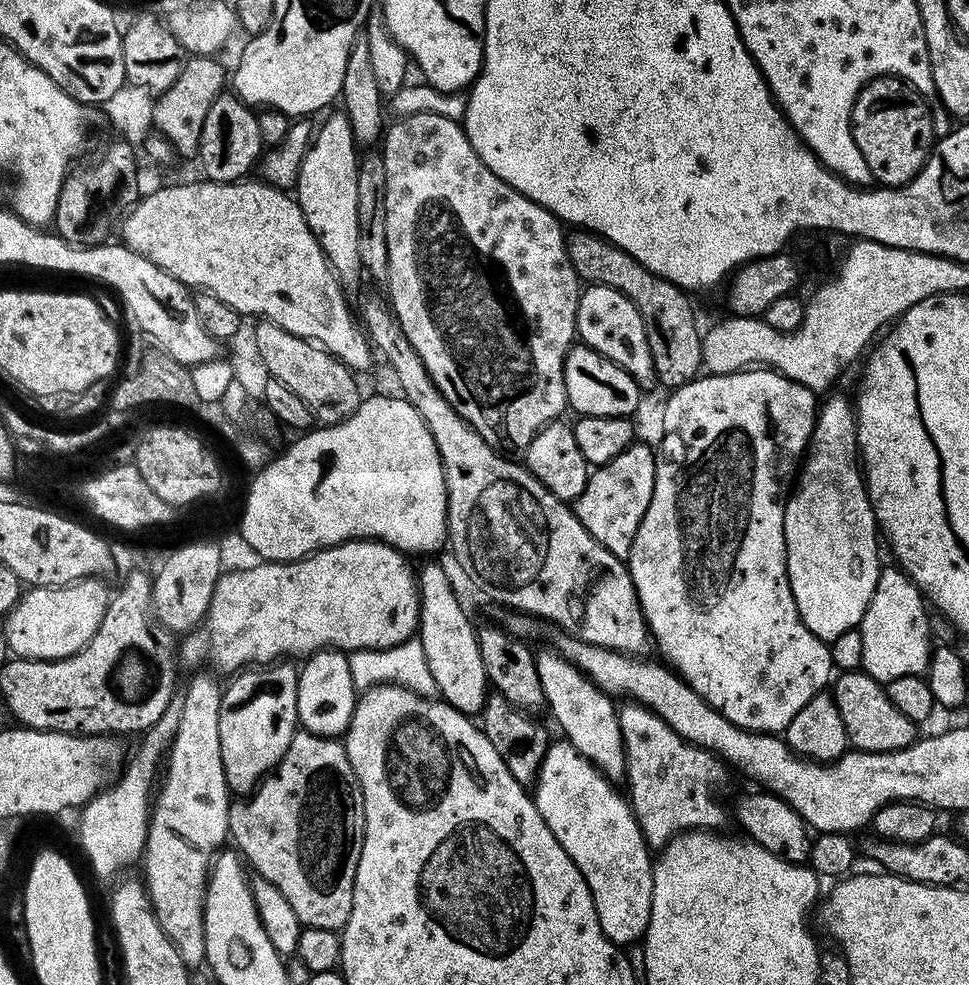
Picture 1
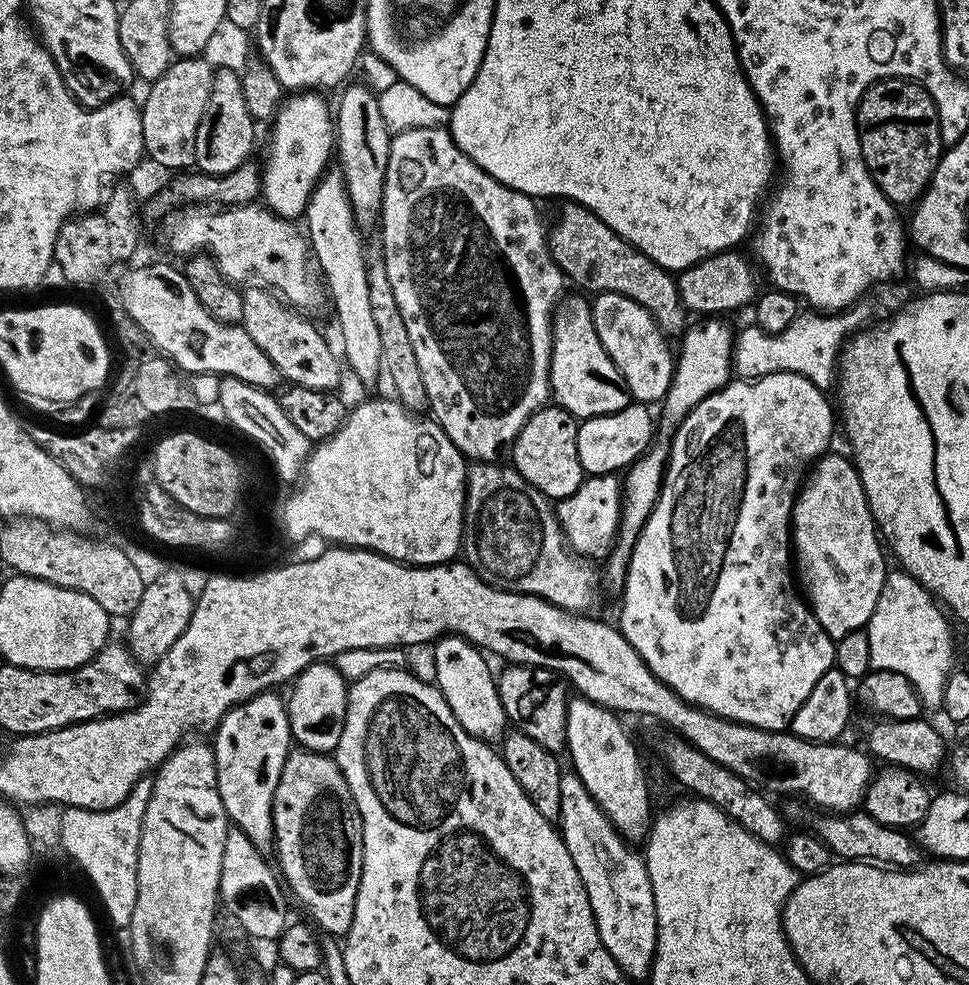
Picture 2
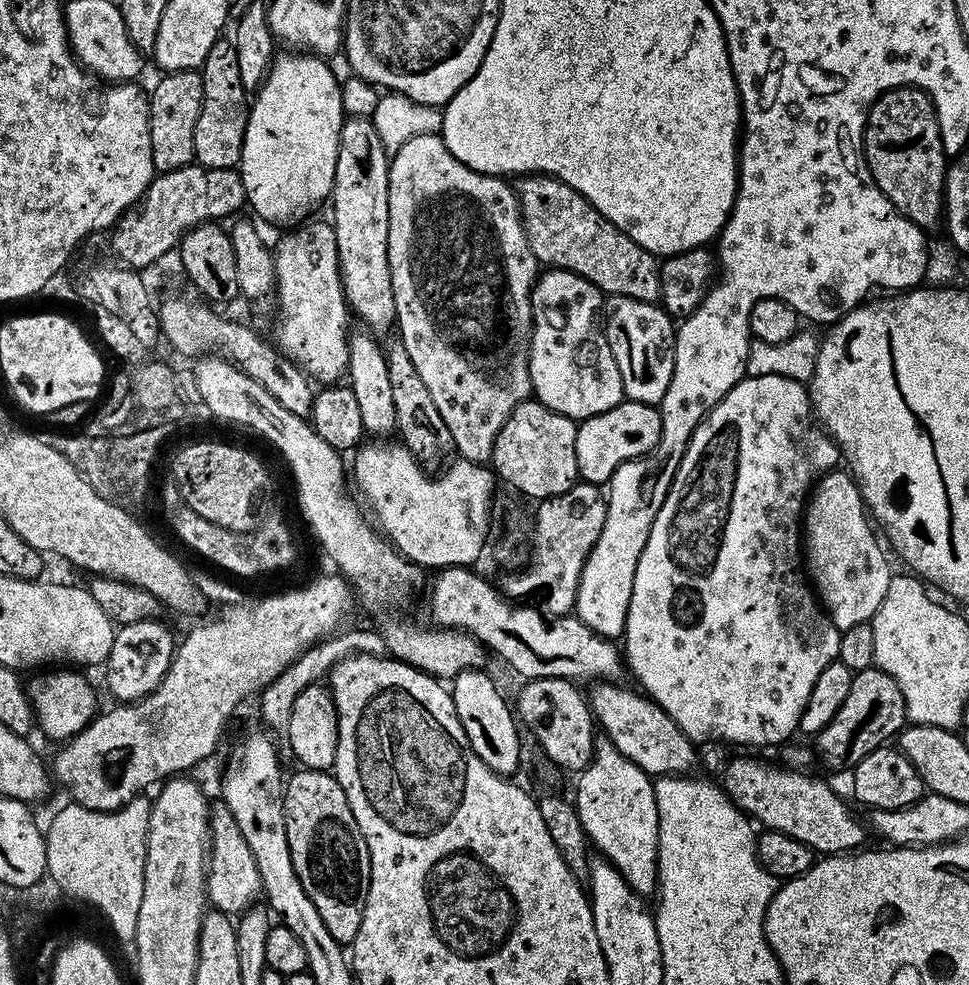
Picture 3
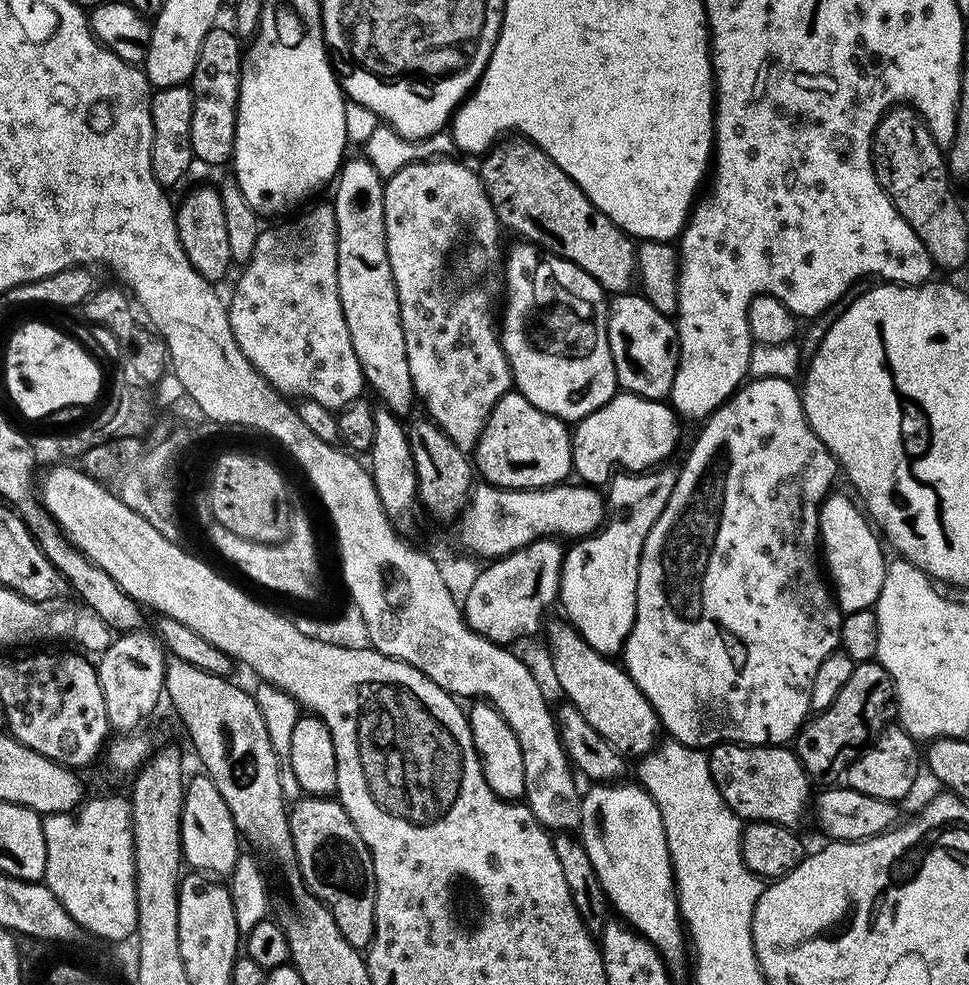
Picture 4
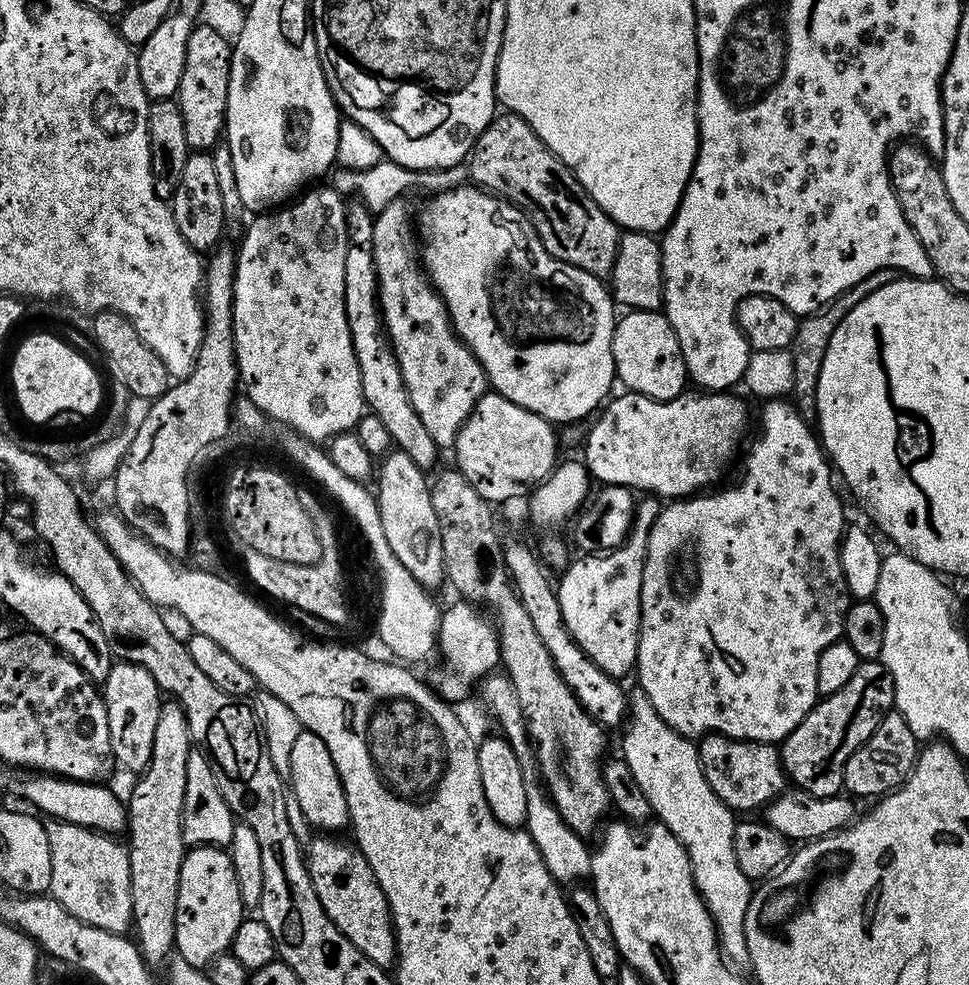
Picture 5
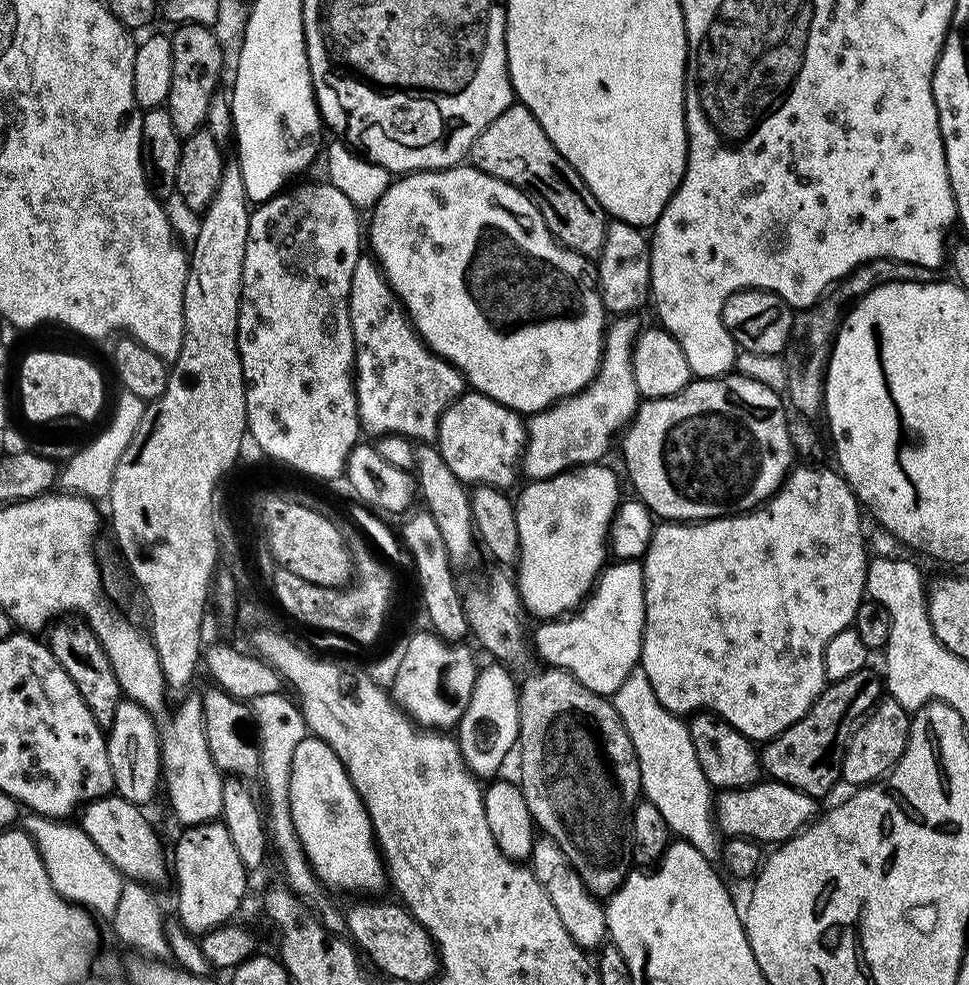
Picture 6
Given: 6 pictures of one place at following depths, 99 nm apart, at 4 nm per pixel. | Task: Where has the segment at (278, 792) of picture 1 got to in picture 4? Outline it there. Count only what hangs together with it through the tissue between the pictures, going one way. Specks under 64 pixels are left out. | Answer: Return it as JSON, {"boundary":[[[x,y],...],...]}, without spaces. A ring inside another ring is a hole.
{"boundary":[[[309,795],[300,799],[304,800],[293,803],[288,813],[300,877],[308,891],[326,906],[342,938],[346,938],[350,946],[367,949],[376,929],[376,879],[370,850],[339,799]]]}

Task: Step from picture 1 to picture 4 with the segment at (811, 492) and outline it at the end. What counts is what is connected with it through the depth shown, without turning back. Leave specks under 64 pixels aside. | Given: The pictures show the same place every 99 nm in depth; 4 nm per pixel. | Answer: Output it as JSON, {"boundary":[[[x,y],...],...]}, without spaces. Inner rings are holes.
{"boundary":[[[836,495],[825,496],[824,503],[820,506],[820,543],[826,576],[834,589],[841,613],[866,611],[875,605],[882,590],[882,578],[886,567],[884,552],[880,549],[882,540],[874,531],[861,505],[851,495]]]}

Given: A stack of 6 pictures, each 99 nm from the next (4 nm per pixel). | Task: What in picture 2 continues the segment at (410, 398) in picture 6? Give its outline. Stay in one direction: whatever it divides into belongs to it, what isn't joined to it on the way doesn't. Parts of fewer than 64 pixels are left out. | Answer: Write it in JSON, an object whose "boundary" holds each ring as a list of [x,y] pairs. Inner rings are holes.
{"boundary":[[[437,126],[430,128],[412,128],[406,129],[404,132],[397,132],[392,136],[392,145],[388,148],[388,165],[386,166],[386,178],[384,179],[384,193],[382,194],[382,206],[378,213],[378,233],[380,232],[380,240],[384,243],[382,255],[384,265],[386,266],[386,274],[390,278],[390,286],[394,290],[394,298],[398,301],[398,307],[402,309],[402,319],[406,322],[406,331],[410,333],[410,343],[414,346],[414,354],[418,357],[418,366],[422,370],[422,383],[426,385],[426,398],[428,399],[428,408],[430,409],[431,419],[439,424],[440,428],[450,438],[450,442],[454,442],[461,454],[472,462],[483,462],[485,464],[494,464],[505,459],[506,453],[511,449],[512,443],[518,438],[518,434],[522,430],[522,426],[526,426],[526,422],[535,414],[539,408],[545,407],[549,403],[552,395],[552,383],[550,382],[550,358],[552,357],[552,314],[558,301],[565,295],[566,277],[564,272],[554,262],[554,258],[548,249],[548,230],[549,225],[544,224],[544,216],[540,213],[540,208],[533,197],[522,194],[518,190],[514,190],[510,186],[506,186],[502,182],[498,182],[490,174],[486,174],[462,149],[458,147],[452,140],[452,133],[447,127]]]}

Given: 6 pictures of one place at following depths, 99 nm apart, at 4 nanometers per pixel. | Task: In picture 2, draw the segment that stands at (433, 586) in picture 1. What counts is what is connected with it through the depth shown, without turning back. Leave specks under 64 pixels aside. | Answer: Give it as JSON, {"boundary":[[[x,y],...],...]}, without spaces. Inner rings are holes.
{"boundary":[[[445,634],[439,640],[435,641],[432,650],[432,660],[436,663],[434,683],[446,698],[446,702],[450,706],[454,718],[458,718],[462,730],[466,730],[474,738],[483,740],[485,744],[499,745],[506,735],[506,729],[509,727],[508,715],[504,713],[504,707],[500,701],[500,689],[497,677],[494,675],[494,672],[492,676],[491,666],[484,661],[486,659],[485,653],[477,648],[475,644],[464,639],[463,636],[453,636],[451,634]]]}

